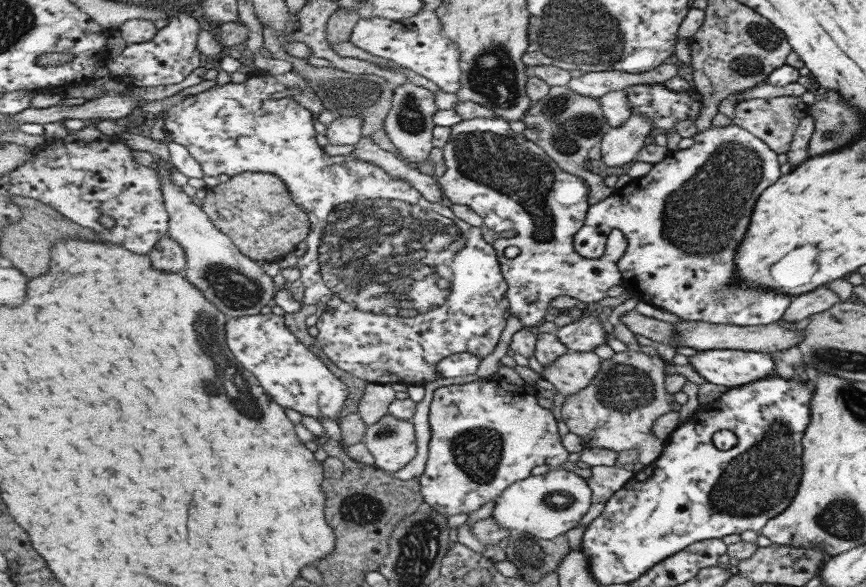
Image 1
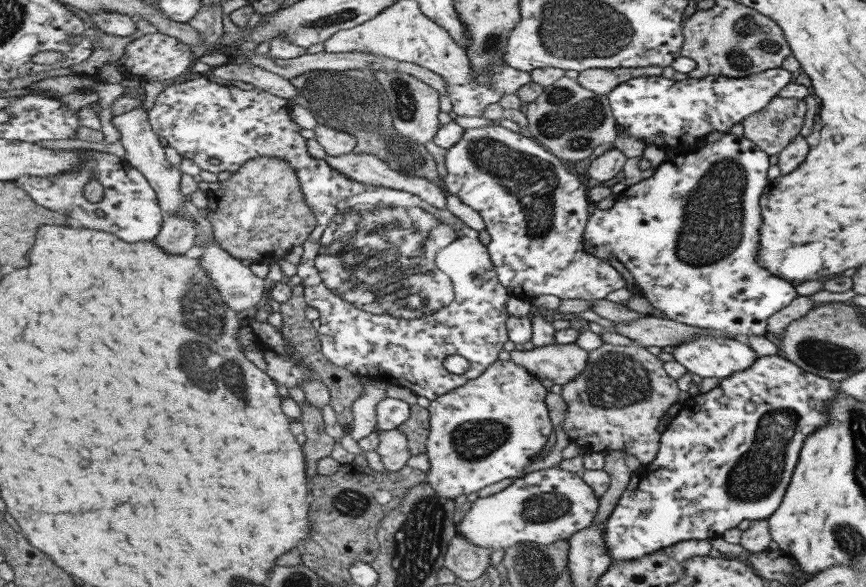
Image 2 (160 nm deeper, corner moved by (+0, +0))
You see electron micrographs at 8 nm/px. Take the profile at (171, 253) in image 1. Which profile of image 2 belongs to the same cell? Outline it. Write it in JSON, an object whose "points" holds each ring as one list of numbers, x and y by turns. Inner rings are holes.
{"points":[[166,216,162,233,154,243,163,247,168,253,187,255,195,246,195,238,200,234,197,224,185,216]]}

